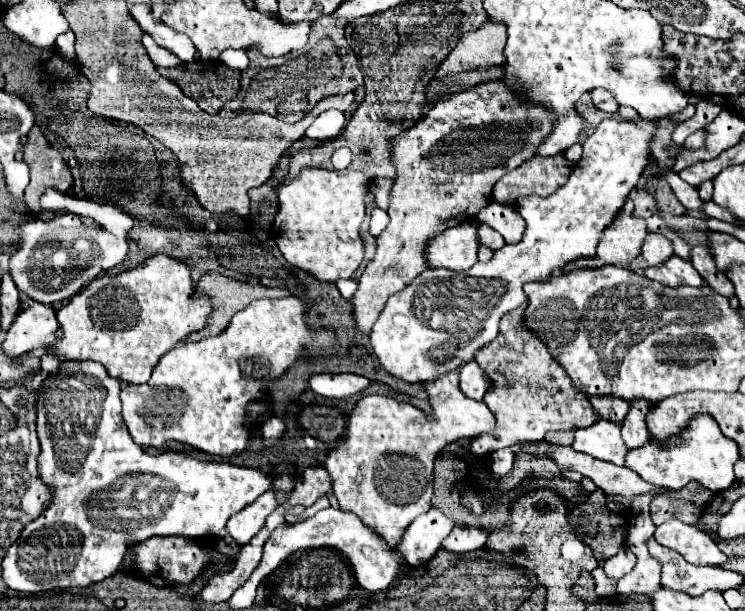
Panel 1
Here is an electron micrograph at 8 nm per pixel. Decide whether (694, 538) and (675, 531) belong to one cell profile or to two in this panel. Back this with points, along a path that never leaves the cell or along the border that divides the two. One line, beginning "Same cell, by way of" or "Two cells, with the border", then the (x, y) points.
Same cell, by way of (684, 530)

